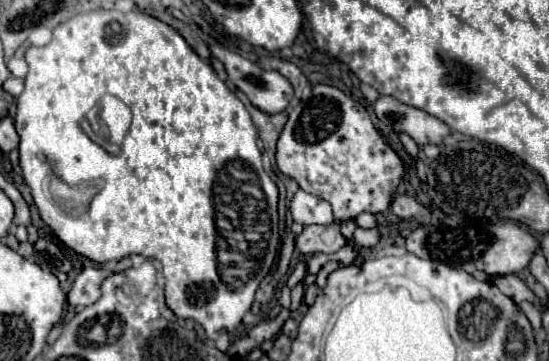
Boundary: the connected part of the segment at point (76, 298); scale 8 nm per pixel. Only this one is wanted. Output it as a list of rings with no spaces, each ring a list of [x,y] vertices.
[[[83,268],[67,294],[67,302],[71,306],[89,306],[97,302],[101,296],[101,282],[109,274],[113,274],[109,268]]]

